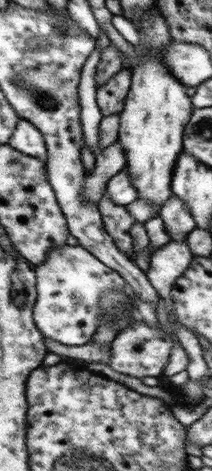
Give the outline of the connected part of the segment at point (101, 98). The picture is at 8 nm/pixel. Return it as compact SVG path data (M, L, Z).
M121 69L103 87L96 90L96 103L104 116L118 114L124 109L132 81L132 71Z

